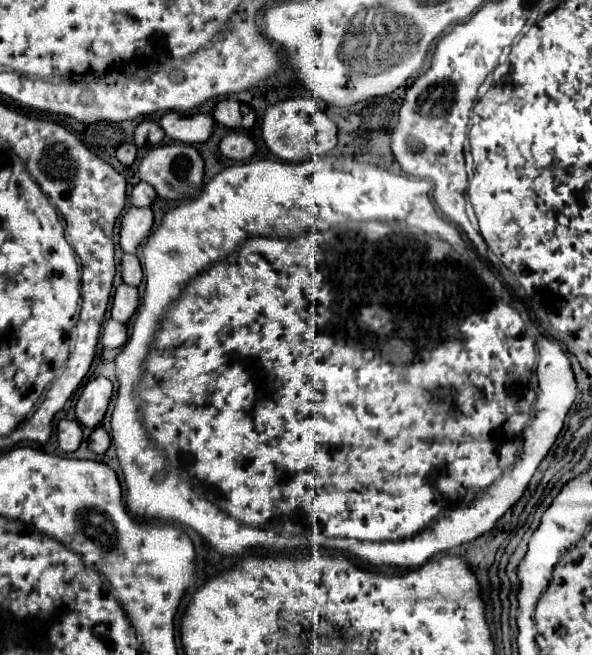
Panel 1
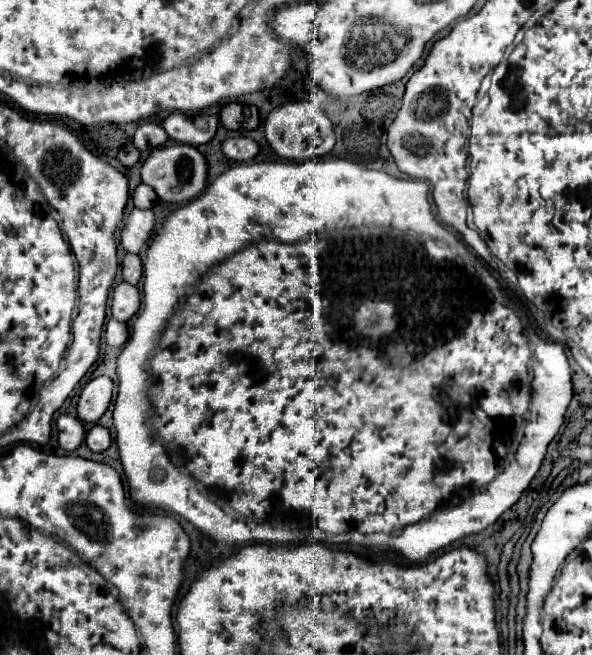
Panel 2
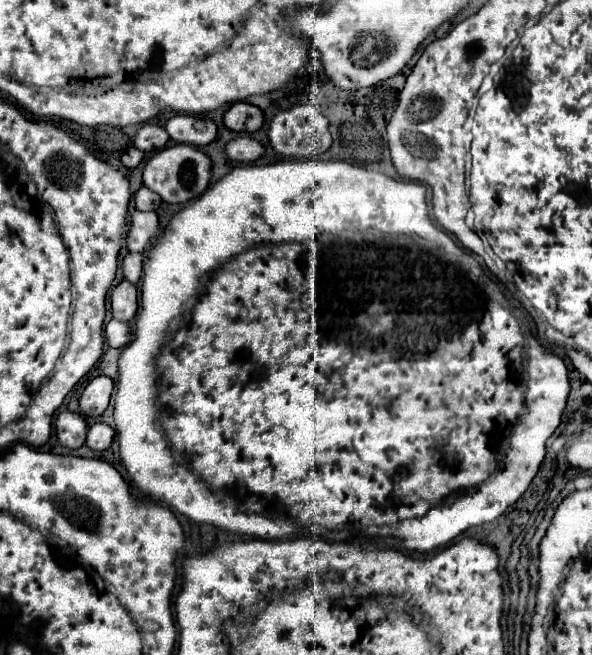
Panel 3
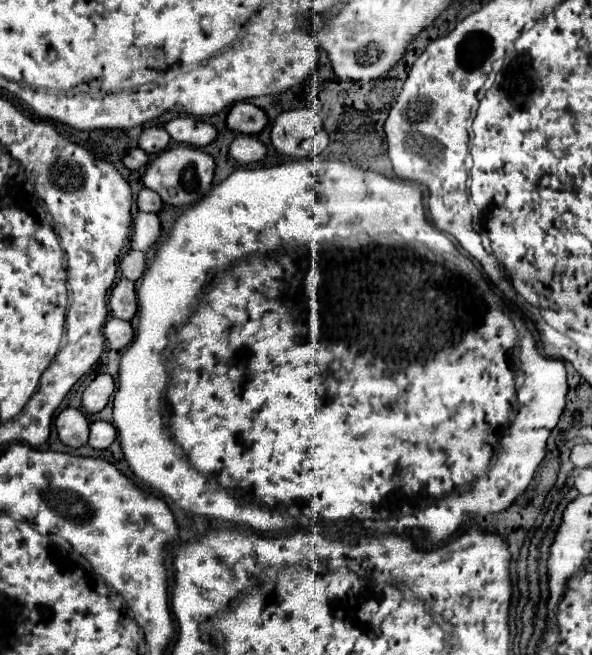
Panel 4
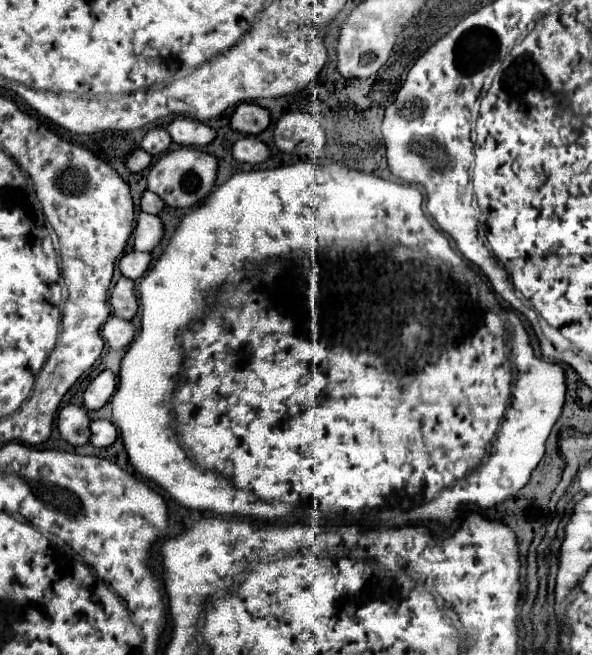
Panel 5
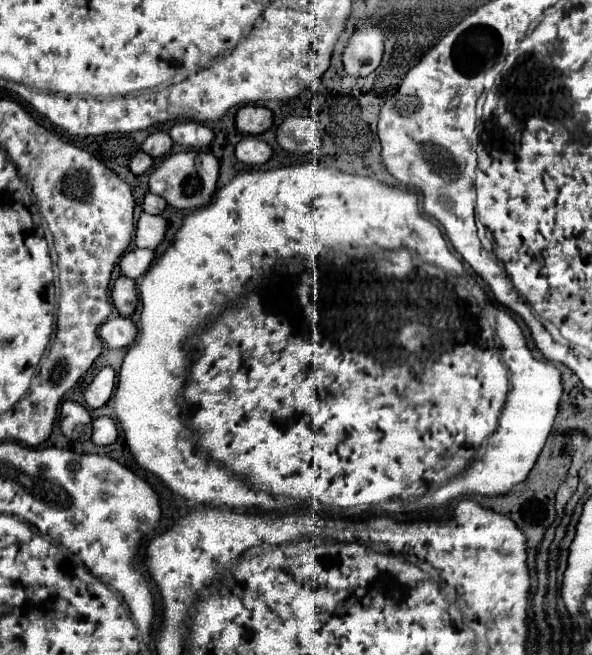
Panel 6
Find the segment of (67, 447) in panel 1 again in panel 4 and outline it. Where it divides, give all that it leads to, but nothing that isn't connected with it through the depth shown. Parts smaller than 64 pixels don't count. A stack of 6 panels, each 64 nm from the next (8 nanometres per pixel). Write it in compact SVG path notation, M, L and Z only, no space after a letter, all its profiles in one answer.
M66 408L56 416L56 430L66 446L80 448L88 442L88 420L76 408Z

